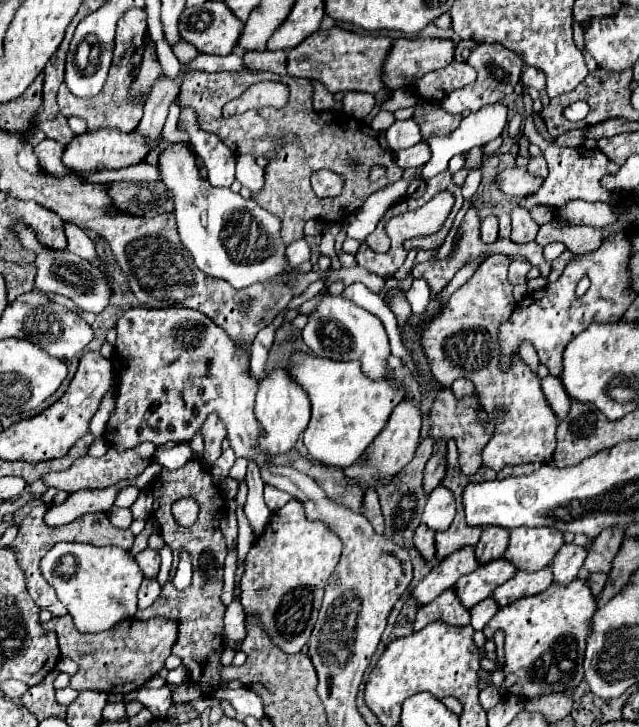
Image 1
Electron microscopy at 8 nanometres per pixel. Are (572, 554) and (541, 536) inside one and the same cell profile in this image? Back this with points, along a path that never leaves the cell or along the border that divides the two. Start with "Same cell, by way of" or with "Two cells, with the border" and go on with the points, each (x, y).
Two cells, with the border (551, 566), (552, 561), (555, 559), (555, 556), (559, 553), (559, 550), (566, 543)

